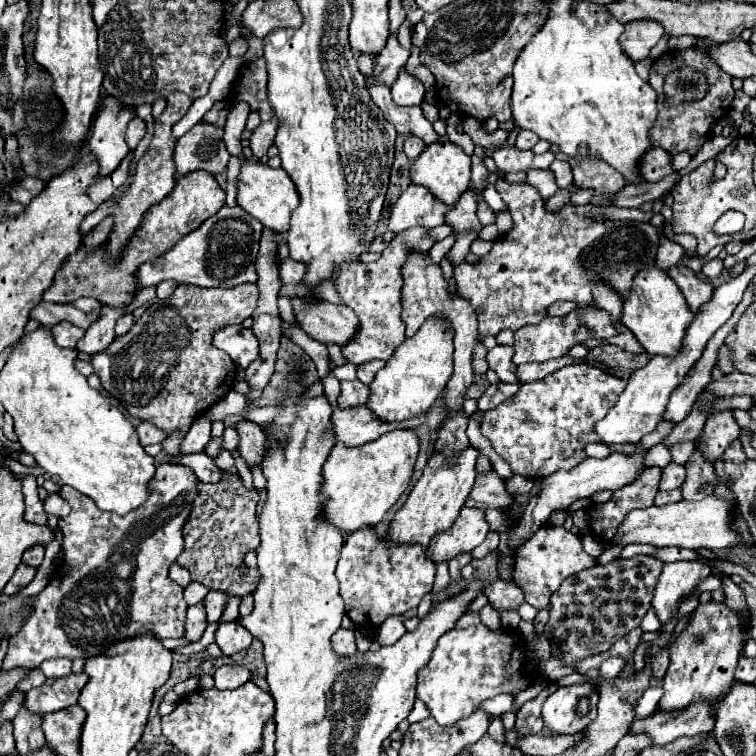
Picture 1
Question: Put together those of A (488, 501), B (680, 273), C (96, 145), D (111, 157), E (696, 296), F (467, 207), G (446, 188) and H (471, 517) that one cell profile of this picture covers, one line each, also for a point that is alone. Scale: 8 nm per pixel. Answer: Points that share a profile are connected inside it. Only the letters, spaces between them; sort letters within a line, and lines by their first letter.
A
B E
C D
F
G
H

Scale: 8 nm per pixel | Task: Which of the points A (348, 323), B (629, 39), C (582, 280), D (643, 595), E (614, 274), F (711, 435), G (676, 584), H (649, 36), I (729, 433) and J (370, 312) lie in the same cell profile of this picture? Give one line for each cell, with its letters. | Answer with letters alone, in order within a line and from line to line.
A
B H
C E
D
F I
G
J

